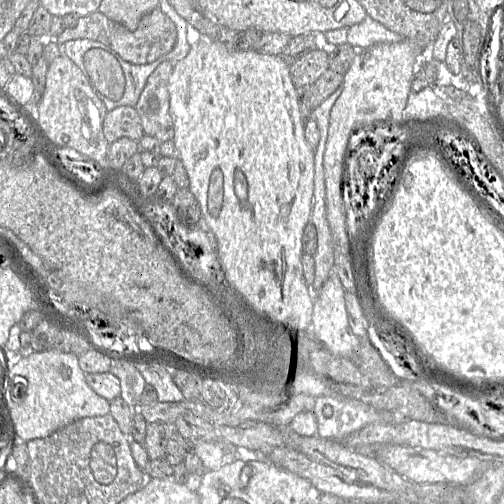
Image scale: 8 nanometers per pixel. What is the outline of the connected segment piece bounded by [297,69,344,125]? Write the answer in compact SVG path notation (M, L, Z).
M327 69L312 84L304 88L297 88L298 104L304 125L312 111L338 89L343 79L344 75Z

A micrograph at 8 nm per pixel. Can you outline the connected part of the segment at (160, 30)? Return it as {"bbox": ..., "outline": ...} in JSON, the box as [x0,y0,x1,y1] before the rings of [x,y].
{"bbox":[55,7,177,65],"outline":[[[158,7],[145,14],[134,31],[126,29],[101,12],[96,11],[80,17],[75,26],[65,28],[55,40],[62,45],[75,39],[90,39],[101,42],[118,53],[123,60],[131,64],[142,65],[155,61],[173,49],[177,40],[177,28],[174,22]]]}

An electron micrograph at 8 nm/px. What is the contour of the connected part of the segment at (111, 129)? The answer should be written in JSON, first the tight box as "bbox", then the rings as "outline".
{"bbox":[103,106,144,145],"outline":[[[119,106],[108,111],[103,121],[103,134],[109,145],[121,137],[139,142],[144,131],[135,107]]]}

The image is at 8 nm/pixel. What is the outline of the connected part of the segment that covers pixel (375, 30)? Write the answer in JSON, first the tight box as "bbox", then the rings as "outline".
{"bbox":[347,15,404,51],"outline":[[[366,15],[364,20],[349,28],[347,42],[353,46],[356,51],[365,50],[375,44],[396,43],[404,38],[387,29],[381,23]]]}

